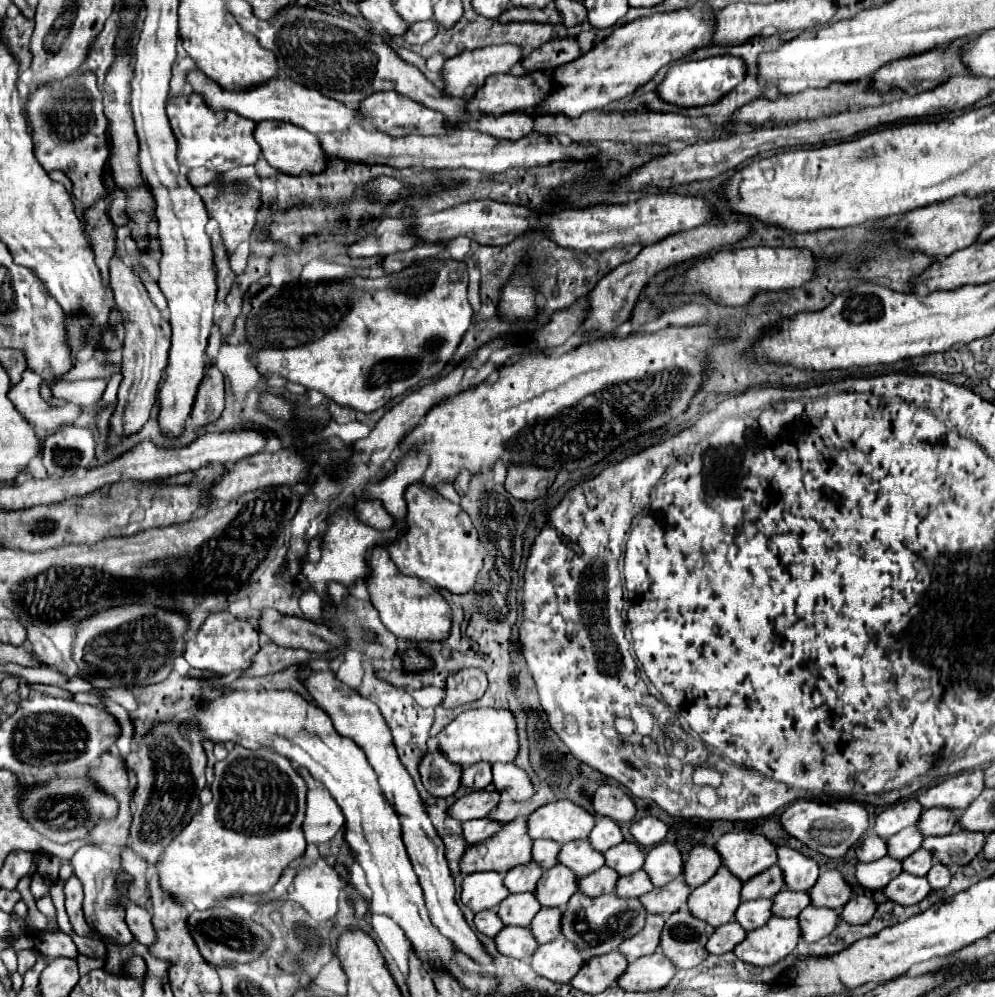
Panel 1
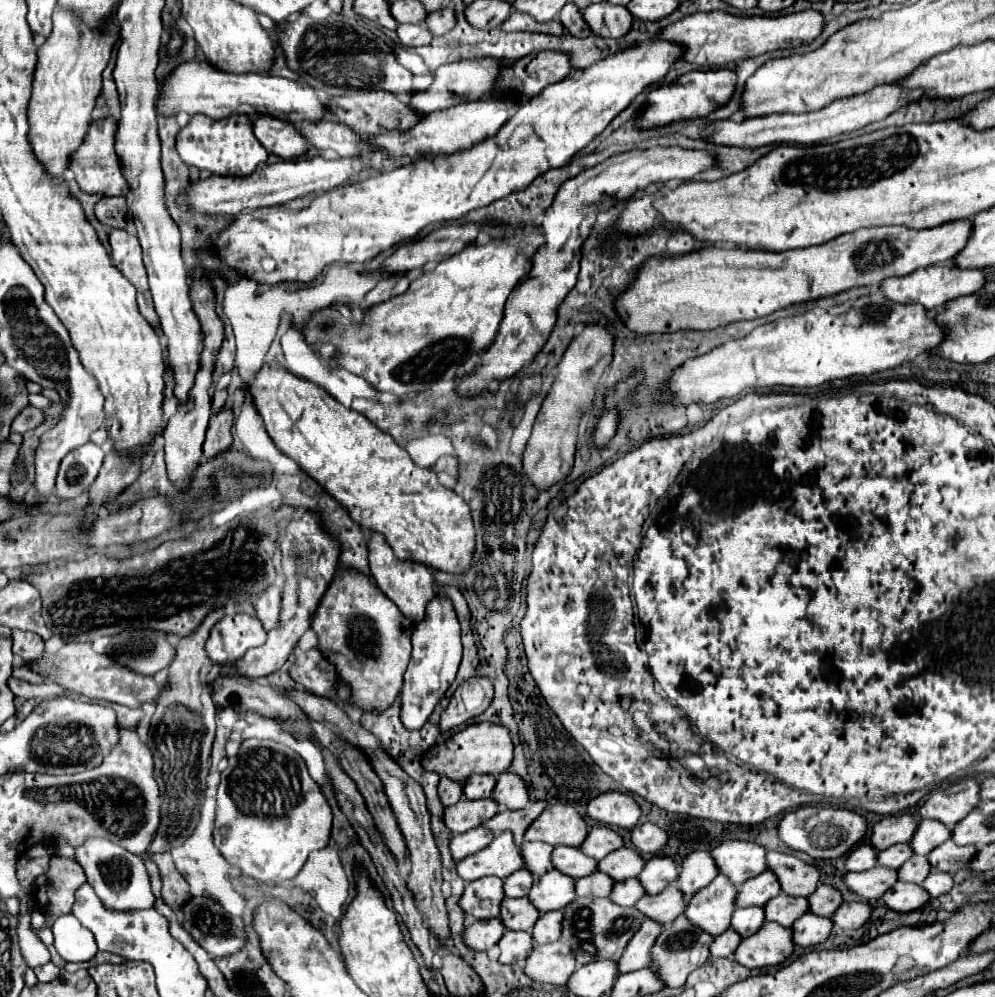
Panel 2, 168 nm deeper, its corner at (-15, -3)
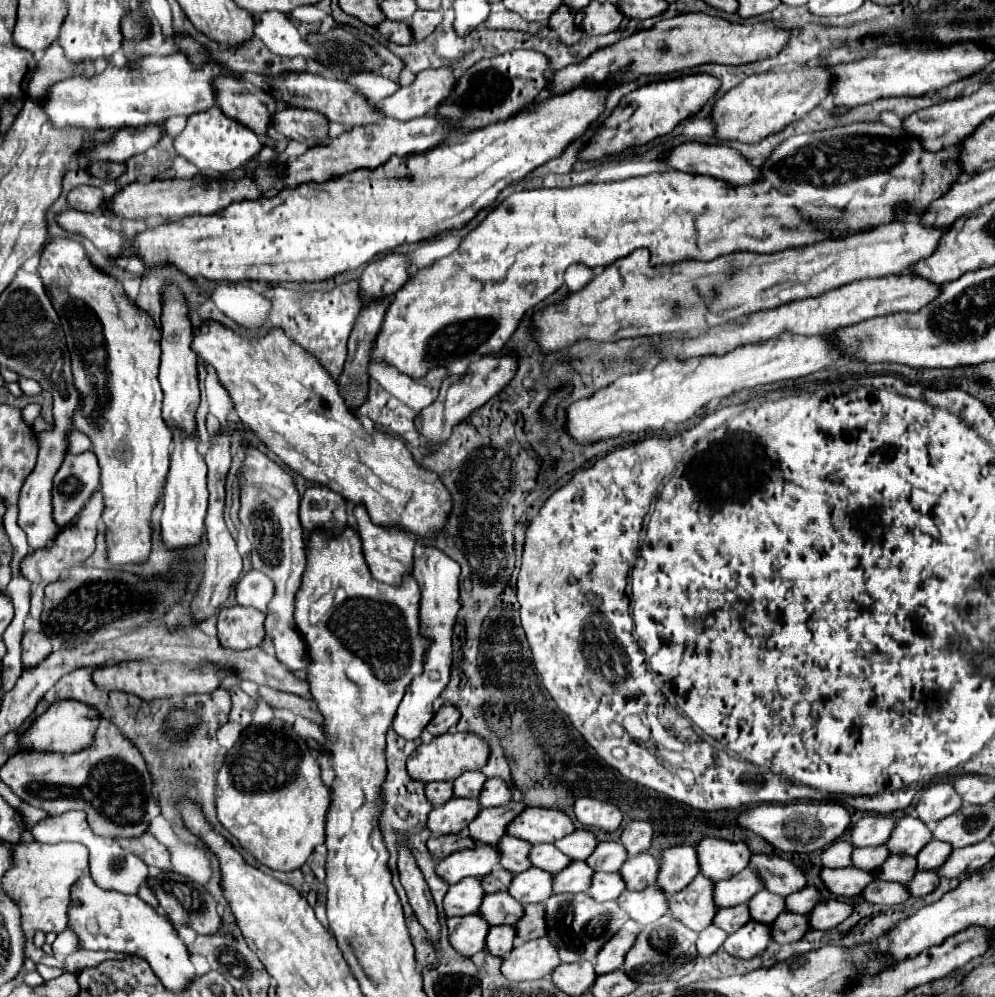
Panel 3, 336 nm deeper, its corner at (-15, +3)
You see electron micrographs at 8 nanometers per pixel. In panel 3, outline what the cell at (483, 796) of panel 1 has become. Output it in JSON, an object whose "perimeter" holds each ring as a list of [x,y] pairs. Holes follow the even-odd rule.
{"perimeter":[[[451,798],[449,802],[431,810],[427,826],[431,832],[457,834],[475,820],[479,810],[481,806],[477,798]]]}

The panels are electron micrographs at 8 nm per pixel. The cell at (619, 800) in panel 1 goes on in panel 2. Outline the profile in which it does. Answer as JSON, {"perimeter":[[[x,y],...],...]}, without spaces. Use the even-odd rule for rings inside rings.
{"perimeter":[[[605,792],[587,804],[587,816],[609,828],[631,830],[641,818],[641,808],[629,794]]]}

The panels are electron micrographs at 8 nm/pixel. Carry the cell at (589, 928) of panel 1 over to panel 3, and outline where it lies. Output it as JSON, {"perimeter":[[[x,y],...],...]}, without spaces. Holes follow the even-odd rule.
{"perimeter":[[[587,892],[581,894],[555,894],[547,900],[547,926],[549,938],[557,946],[561,962],[595,962],[595,954],[599,954],[599,946],[613,938],[619,928],[629,920],[623,910],[619,910],[617,902],[595,902]]]}

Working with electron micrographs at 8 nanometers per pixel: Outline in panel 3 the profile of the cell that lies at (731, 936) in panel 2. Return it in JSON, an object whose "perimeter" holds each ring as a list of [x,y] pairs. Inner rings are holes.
{"perimeter":[[[715,924],[709,926],[707,930],[703,930],[699,934],[699,940],[697,940],[699,956],[715,954],[715,950],[719,950],[725,940],[727,940],[727,934],[723,934],[723,930],[719,930],[719,926],[715,926]]]}

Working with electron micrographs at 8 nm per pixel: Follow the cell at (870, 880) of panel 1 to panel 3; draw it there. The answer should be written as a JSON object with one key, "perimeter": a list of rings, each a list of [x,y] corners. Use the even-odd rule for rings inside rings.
{"perimeter":[[[849,866],[849,868],[823,868],[821,878],[833,894],[851,898],[859,896],[863,892],[863,886],[867,886],[867,882],[873,882],[875,876],[873,872]]]}

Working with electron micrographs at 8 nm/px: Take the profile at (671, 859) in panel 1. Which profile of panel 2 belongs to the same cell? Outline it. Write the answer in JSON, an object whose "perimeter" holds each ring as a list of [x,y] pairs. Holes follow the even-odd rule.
{"perimeter":[[[655,856],[645,862],[637,880],[641,882],[645,894],[655,894],[655,892],[661,892],[667,884],[673,884],[677,874],[679,874],[677,864],[671,858]]]}

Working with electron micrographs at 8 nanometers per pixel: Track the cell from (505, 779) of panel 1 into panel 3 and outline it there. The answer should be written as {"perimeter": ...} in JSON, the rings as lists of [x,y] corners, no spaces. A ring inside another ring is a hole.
{"perimeter":[[[489,778],[479,794],[479,802],[483,808],[489,808],[489,806],[501,806],[501,804],[507,804],[511,802],[513,796],[511,796],[511,788],[509,784],[503,780],[503,778]]]}

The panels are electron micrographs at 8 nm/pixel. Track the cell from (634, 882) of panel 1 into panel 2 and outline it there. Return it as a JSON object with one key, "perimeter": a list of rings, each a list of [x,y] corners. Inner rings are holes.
{"perimeter":[[[629,878],[623,882],[615,882],[611,888],[611,902],[621,906],[635,906],[635,900],[643,896],[643,888],[639,888],[637,878]]]}

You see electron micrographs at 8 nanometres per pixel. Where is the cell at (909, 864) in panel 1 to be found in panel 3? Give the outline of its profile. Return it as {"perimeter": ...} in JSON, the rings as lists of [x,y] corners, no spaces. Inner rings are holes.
{"perimeter":[[[891,854],[887,862],[883,862],[883,866],[875,872],[875,876],[879,880],[907,884],[915,876],[915,872],[917,872],[915,858],[903,858],[903,854]]]}

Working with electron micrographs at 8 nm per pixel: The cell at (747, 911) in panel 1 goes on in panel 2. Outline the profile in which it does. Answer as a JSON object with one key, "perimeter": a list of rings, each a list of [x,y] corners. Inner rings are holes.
{"perimeter":[[[745,908],[745,910],[735,910],[731,916],[731,928],[739,936],[751,936],[757,932],[759,926],[763,926],[763,908]]]}

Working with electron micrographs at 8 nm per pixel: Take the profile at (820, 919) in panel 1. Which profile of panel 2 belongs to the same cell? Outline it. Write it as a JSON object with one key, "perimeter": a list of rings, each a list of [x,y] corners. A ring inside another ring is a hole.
{"perimeter":[[[807,912],[799,920],[795,920],[795,924],[791,926],[793,944],[803,946],[803,948],[821,944],[821,942],[827,940],[831,928],[833,928],[831,918],[821,918],[821,916],[815,916],[815,914]]]}

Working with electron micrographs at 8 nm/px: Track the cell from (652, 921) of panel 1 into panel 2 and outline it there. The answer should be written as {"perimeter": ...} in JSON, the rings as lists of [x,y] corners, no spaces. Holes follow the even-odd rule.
{"perimeter":[[[643,920],[641,928],[635,932],[635,936],[629,940],[625,952],[617,960],[617,968],[625,972],[635,972],[647,966],[647,956],[651,950],[651,944],[655,942],[655,936],[663,930],[661,924],[655,924],[651,920]]]}

